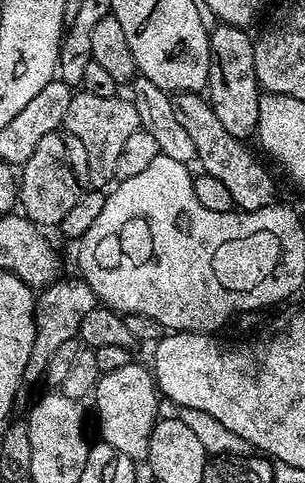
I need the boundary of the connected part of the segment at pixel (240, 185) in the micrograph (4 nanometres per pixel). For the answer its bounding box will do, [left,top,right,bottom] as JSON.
[173,93,276,211]

